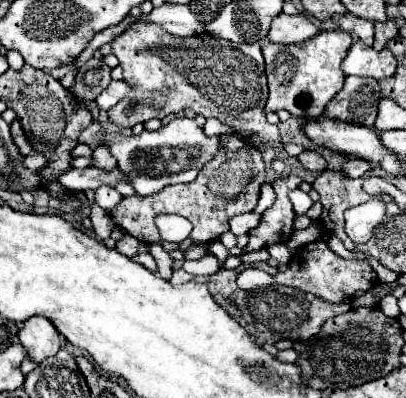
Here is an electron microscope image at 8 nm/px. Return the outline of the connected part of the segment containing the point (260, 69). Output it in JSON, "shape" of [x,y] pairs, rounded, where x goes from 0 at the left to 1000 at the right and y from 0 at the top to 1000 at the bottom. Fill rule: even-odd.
{"shape":[[[330,55],[315,75],[286,90],[271,116],[276,136],[296,151],[310,206],[335,211],[345,231],[394,226],[414,241],[414,261],[399,276],[340,261],[320,276],[320,286],[310,286],[320,256],[291,256],[266,281],[286,317],[325,322],[340,307],[360,307],[369,296],[399,302],[409,286],[468,271],[502,296],[537,296],[547,312],[606,342],[626,367],[665,367],[675,377],[695,367],[685,317],[660,312],[650,291],[660,216],[650,146],[635,111],[571,111],[517,85],[438,95],[379,55]]]}

